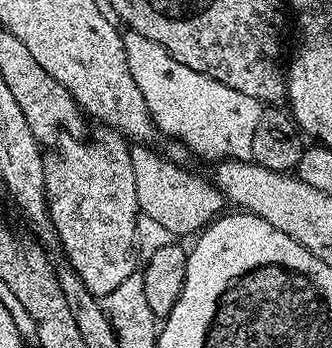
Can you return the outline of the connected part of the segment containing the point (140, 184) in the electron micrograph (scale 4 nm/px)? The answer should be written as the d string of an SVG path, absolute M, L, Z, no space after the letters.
M136 145L131 148L132 164L134 165L134 185L138 189L138 205L140 206L140 214L151 217L153 221L170 229L170 233L174 237L180 235L195 236L204 230L213 219L221 214L222 208L225 206L226 200L215 185L215 182L203 179L200 175L195 175L192 171L187 171L184 167L179 167L176 163L171 163L168 159L163 159L156 151L144 147L148 145Z

